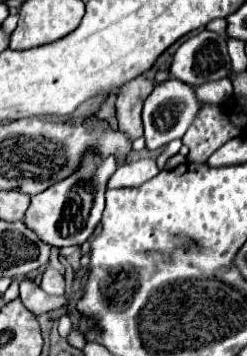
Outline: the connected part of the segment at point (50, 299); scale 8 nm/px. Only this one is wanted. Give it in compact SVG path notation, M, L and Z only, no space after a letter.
M27 277L21 279L21 295L19 295L19 297L21 297L23 305L25 305L35 317L39 317L39 315L43 315L43 313L47 313L47 311L51 311L51 309L62 307L67 302L65 296L60 296L60 301L57 301L59 297L53 297L52 295L43 293L43 289L39 289L37 281L35 281L35 279L27 279Z

